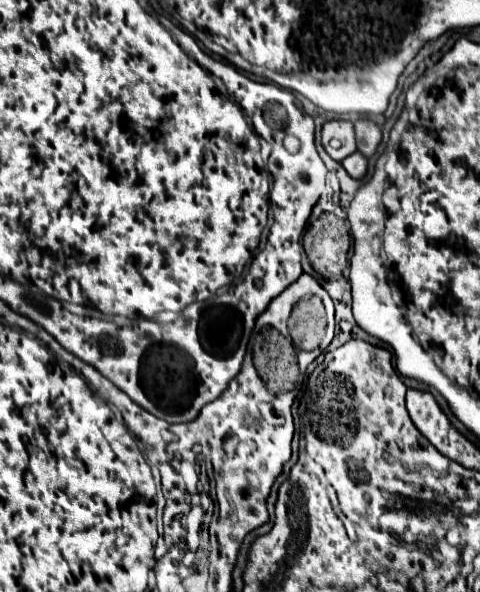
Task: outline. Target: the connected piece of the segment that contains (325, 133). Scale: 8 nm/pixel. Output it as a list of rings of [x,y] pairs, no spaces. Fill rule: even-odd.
[[[328,120],[322,128],[322,144],[328,152],[328,156],[336,162],[342,162],[346,156],[356,152],[356,142],[354,142],[354,126],[348,120]],[[338,138],[342,142],[340,148],[332,148],[330,140]]]

